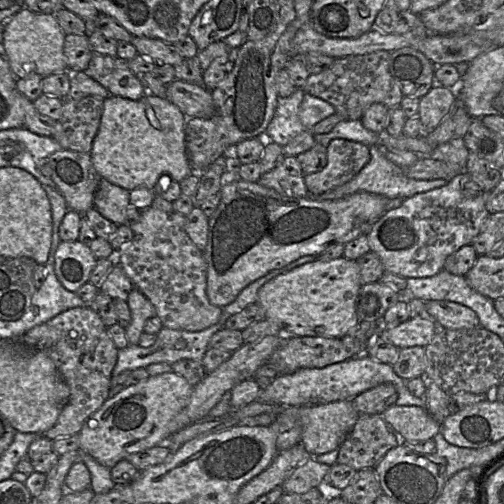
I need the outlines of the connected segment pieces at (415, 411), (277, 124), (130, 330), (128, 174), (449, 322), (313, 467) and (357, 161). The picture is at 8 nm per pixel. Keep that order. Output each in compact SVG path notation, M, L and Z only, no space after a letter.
M391 405L381 417L388 426L400 433L405 440L422 441L433 439L441 432L441 424L425 408L419 406Z
M296 88L290 96L278 98L275 114L266 129L269 140L284 146L307 130L299 119L304 94L303 88Z
M133 288L127 303L131 311L131 322L126 328L126 335L130 345L137 345L146 322L157 315L156 308L137 288Z
M146 94L138 100L108 96L104 99L98 132L94 138L90 156L102 179L128 191L136 188L154 189L161 175L169 175L177 182L192 175L185 145L185 125L193 117L187 117L166 98Z
M426 301L426 309L442 328L473 329L480 326L479 318L472 309L453 301Z
M314 457L297 467L281 485L284 493L303 494L317 488L331 466L315 461Z
M333 139L327 145L327 164L319 172L304 176L305 185L310 195L319 195L341 186L353 179L369 162L369 146L347 139Z

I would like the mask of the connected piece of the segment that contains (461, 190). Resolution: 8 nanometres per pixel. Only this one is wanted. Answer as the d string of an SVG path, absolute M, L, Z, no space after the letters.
M459 173L446 185L405 198L400 206L388 210L372 226L368 233L370 251L377 253L386 272L404 278L423 278L443 269L446 258L464 245L471 244L489 216L485 206L487 193L479 190L469 195L465 185L471 180L469 173Z

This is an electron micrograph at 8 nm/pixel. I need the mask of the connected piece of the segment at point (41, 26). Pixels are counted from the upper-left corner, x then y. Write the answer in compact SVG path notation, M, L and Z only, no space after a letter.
M23 7L5 23L3 44L6 59L16 78L25 78L31 73L46 77L55 73L68 71L64 55L64 39L59 23L54 14L39 14Z

